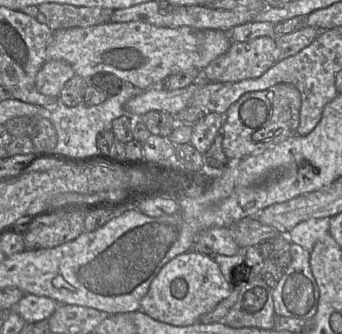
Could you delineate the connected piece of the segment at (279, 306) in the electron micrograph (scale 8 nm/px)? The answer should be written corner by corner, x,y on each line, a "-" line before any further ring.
290,244
291,264
273,289
277,316
313,318
318,307
319,288
310,267
310,252

